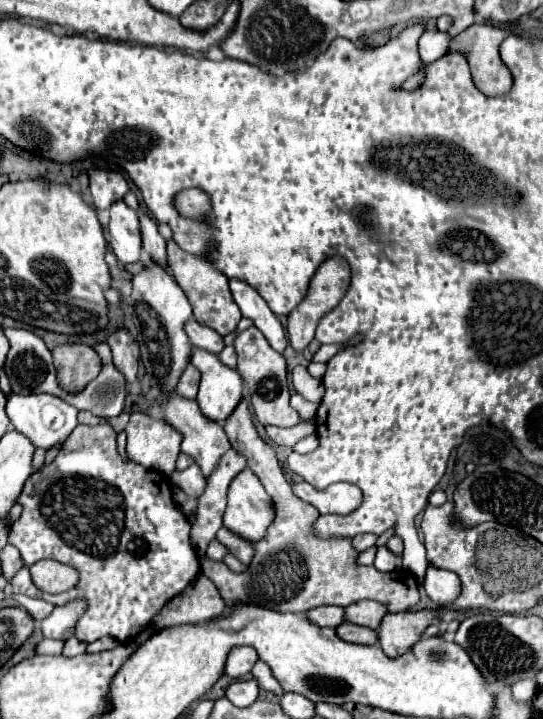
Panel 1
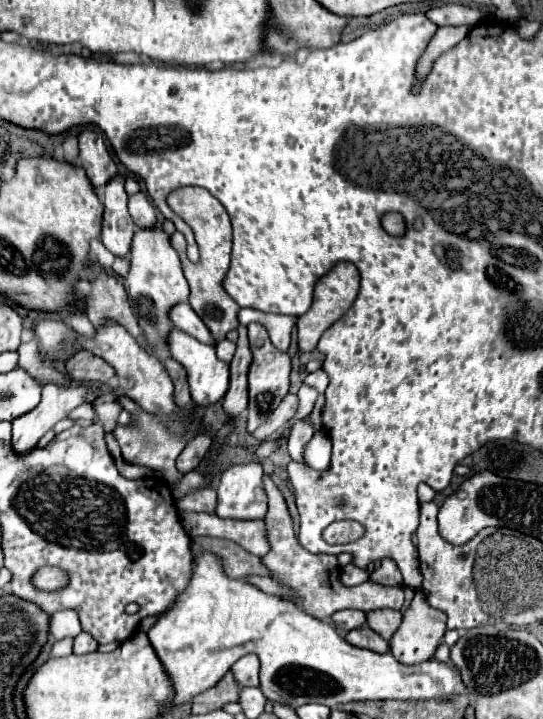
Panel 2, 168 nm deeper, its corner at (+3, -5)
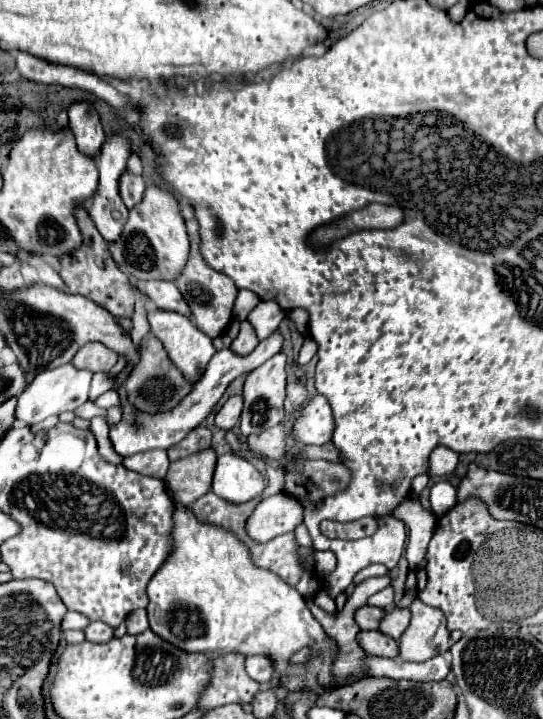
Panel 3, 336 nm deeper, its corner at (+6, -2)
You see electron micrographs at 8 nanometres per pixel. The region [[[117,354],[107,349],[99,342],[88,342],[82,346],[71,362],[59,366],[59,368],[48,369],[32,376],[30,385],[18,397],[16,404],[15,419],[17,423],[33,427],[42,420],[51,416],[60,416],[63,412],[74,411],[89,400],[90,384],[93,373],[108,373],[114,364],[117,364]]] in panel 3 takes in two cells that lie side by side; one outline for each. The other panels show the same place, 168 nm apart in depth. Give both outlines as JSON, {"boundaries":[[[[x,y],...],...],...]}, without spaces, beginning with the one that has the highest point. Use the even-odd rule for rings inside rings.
{"boundaries":[[[[88,342],[86,346],[82,346],[75,353],[70,363],[78,370],[88,370],[92,373],[108,373],[114,367],[114,364],[117,364],[117,358],[117,354],[107,349],[103,344]]],[[[71,363],[59,368],[48,369],[32,376],[30,385],[18,397],[15,419],[17,423],[33,427],[51,416],[60,416],[63,412],[74,411],[89,400],[90,384],[93,373],[78,370]]]]}

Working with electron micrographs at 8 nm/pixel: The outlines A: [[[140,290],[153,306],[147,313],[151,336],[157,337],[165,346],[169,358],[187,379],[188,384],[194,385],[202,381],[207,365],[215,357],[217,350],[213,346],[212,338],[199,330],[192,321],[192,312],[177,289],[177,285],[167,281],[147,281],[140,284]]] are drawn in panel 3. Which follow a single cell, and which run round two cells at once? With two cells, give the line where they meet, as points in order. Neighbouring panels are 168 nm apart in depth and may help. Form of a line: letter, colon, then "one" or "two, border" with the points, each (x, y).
A: two, border (153, 308), (175, 311), (190, 318)

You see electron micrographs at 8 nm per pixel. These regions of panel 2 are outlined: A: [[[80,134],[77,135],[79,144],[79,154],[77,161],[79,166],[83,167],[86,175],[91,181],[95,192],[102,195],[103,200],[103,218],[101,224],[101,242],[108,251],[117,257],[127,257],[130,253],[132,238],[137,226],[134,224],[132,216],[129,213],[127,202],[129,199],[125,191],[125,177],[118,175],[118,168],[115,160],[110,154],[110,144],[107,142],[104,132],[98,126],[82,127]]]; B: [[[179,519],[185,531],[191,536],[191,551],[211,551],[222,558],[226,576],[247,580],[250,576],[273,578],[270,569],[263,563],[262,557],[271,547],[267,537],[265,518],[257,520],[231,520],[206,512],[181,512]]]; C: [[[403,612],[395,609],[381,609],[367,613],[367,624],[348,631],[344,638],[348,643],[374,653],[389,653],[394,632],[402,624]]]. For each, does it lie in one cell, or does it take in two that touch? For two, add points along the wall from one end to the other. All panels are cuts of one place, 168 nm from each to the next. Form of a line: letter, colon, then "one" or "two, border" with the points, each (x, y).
A: two, border (117, 173), (104, 186), (102, 194)
B: two, border (191, 536), (193, 534), (205, 533), (234, 540), (245, 550), (261, 558)
C: two, border (366, 625), (379, 633), (388, 642)

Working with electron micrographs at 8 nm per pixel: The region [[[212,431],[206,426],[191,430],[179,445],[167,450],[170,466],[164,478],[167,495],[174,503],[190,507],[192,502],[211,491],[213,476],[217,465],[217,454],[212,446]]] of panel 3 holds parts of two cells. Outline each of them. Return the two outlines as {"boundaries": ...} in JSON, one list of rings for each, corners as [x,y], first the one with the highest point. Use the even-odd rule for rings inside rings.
{"boundaries":[[[[199,426],[196,430],[191,430],[188,436],[184,438],[179,445],[175,445],[167,450],[170,462],[181,460],[190,454],[196,454],[205,448],[209,448],[212,444],[212,431],[206,426]]],[[[211,445],[196,454],[170,462],[164,481],[172,501],[189,508],[192,502],[211,491],[217,458]]]]}

